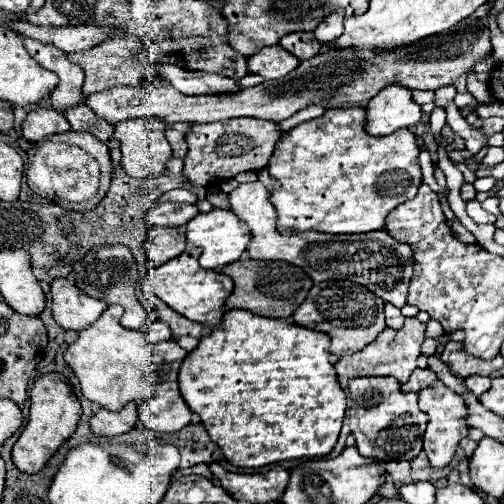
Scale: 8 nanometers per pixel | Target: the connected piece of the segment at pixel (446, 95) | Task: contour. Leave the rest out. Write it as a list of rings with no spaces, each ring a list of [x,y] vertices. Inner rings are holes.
[[[445,86],[445,88],[437,88],[437,90],[435,90],[435,106],[441,106],[441,108],[445,108],[445,106],[447,106],[449,102],[453,102],[455,94],[457,94],[455,86]]]

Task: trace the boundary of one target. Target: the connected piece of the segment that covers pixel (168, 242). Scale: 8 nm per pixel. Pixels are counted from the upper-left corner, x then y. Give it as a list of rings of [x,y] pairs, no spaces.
[[[163,226],[149,228],[145,250],[147,250],[147,258],[153,260],[155,264],[165,264],[167,260],[183,254],[185,248],[187,248],[187,242],[185,242],[183,230],[163,228]]]

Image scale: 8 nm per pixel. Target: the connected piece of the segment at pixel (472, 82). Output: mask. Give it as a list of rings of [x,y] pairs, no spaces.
[[[469,72],[466,81],[467,90],[477,98],[477,102],[481,102],[481,104],[491,104],[491,102],[495,102],[495,98],[493,98],[491,92],[489,92],[489,86],[487,86],[485,82],[479,82],[473,72]]]

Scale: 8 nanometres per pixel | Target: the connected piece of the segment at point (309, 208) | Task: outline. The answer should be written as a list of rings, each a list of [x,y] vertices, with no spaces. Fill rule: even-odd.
[[[351,106],[345,110],[333,108],[325,116],[303,122],[291,132],[283,134],[275,146],[275,154],[269,162],[269,174],[281,182],[281,188],[271,192],[271,202],[277,208],[277,230],[281,234],[293,234],[303,230],[317,230],[327,234],[359,234],[381,230],[387,214],[417,194],[421,186],[421,168],[417,162],[419,146],[415,134],[401,128],[389,136],[371,136],[365,128],[367,112],[363,106]]]

